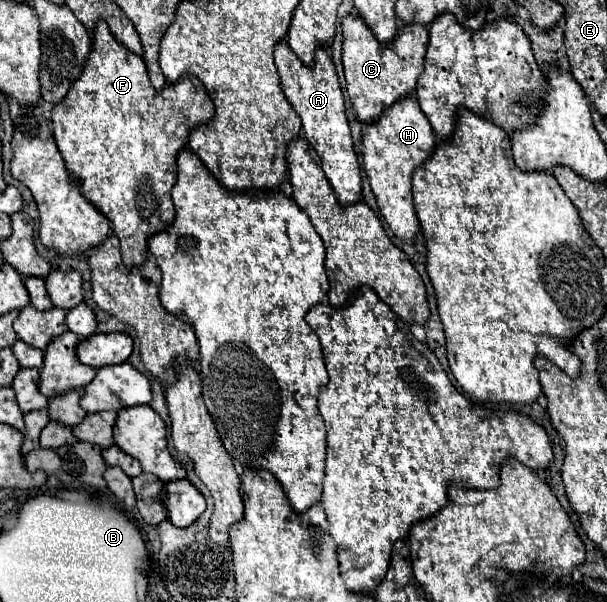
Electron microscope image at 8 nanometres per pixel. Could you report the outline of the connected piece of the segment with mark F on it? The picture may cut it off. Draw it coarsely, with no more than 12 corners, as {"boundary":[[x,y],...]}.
{"boundary":[[105,20],[53,136],[125,268],[175,218],[177,152],[215,106],[155,90]]}

